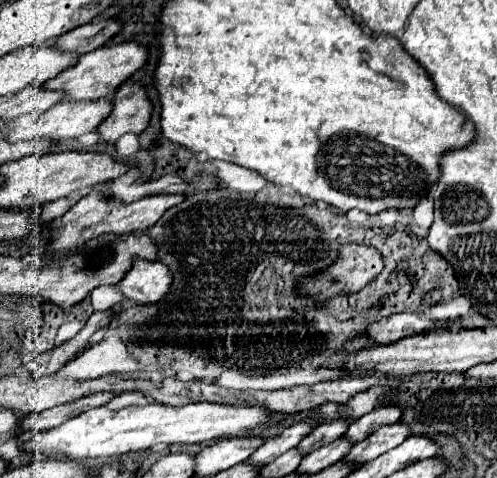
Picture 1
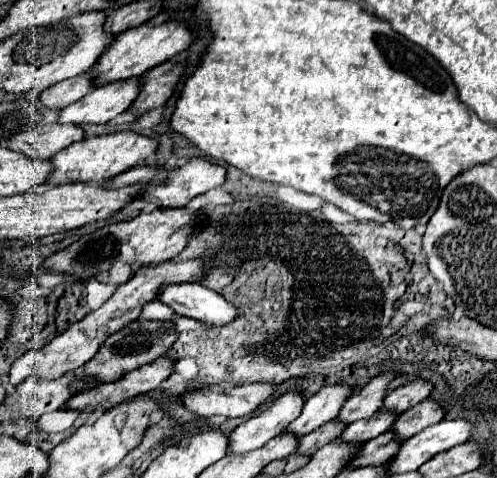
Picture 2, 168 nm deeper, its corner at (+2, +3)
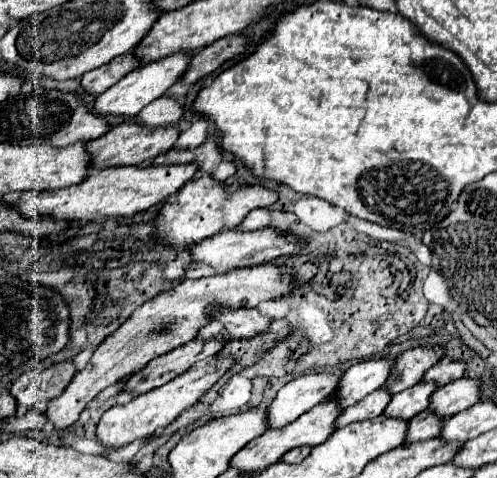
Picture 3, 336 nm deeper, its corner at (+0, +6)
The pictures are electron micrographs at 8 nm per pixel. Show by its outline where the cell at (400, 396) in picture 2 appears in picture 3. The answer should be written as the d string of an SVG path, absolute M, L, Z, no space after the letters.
M438 362L436 366L432 366L424 374L422 382L434 382L436 386L444 386L444 384L448 384L452 380L462 378L464 376L464 368L466 366L462 362Z

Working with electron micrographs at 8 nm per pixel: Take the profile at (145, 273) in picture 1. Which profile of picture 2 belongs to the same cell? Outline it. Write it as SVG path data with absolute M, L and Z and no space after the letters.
M200 283L170 285L160 293L160 301L172 307L178 315L192 317L208 325L226 325L238 317L238 309L232 303Z

